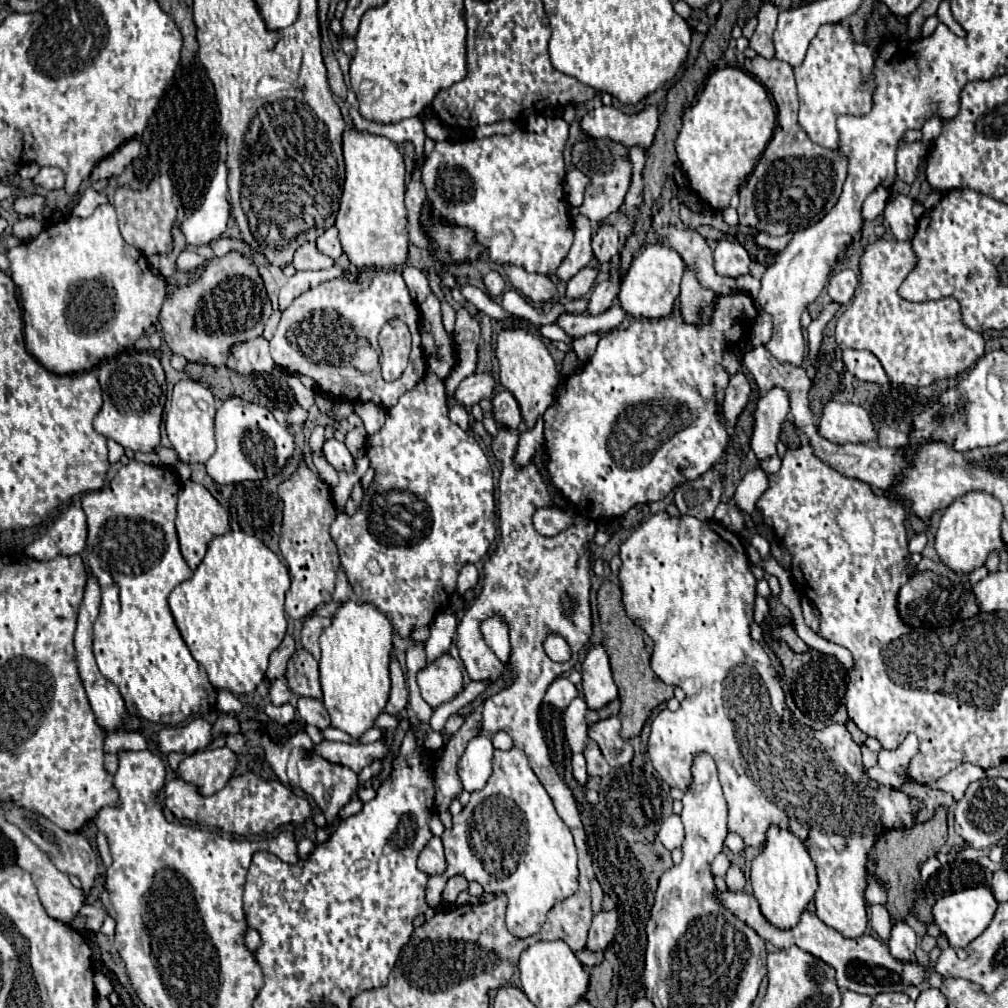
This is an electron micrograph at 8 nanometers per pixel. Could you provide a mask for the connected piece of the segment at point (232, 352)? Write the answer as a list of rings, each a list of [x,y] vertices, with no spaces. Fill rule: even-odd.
[[[252,338],[230,346],[228,362],[242,376],[270,376],[276,370],[276,362],[270,356],[270,344],[264,338]]]

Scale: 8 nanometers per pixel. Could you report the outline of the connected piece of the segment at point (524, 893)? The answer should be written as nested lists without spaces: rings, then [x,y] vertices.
[[[510,748],[506,752],[502,750],[494,752],[494,770],[484,790],[474,792],[470,802],[464,806],[464,810],[458,816],[454,816],[454,824],[452,828],[444,830],[442,842],[444,842],[448,868],[444,874],[428,878],[426,902],[430,908],[438,908],[448,878],[464,876],[468,878],[468,882],[476,880],[484,888],[484,892],[490,894],[504,892],[508,896],[506,926],[514,936],[526,938],[542,928],[546,914],[554,904],[562,902],[564,898],[572,896],[578,890],[578,856],[572,834],[558,816],[558,812],[554,810],[548,792],[542,788],[540,780],[532,772],[526,754],[518,748]]]

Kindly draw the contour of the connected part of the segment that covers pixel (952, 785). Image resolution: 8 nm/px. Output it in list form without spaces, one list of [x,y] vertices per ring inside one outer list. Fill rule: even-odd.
[[[962,764],[952,774],[946,774],[944,778],[940,778],[932,784],[924,784],[924,786],[932,788],[932,790],[942,790],[942,792],[954,796],[956,800],[962,800],[970,782],[980,780],[980,778],[986,778],[986,772],[982,768],[978,768],[974,764]]]

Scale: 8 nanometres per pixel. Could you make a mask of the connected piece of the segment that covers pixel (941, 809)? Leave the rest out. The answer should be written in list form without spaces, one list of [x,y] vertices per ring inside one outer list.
[[[938,806],[936,814],[922,822],[914,824],[912,828],[892,828],[886,830],[874,844],[874,848],[868,854],[868,872],[872,876],[878,876],[886,886],[888,886],[888,902],[886,908],[892,916],[892,922],[904,920],[906,914],[912,910],[914,900],[916,900],[916,882],[920,876],[920,864],[934,856],[938,848],[944,846],[946,842],[946,806]]]

